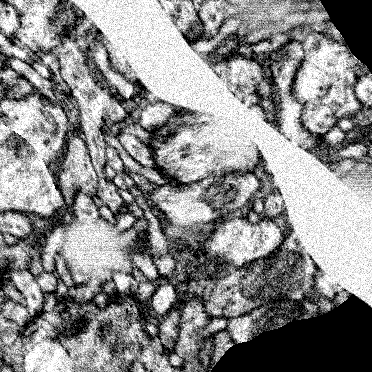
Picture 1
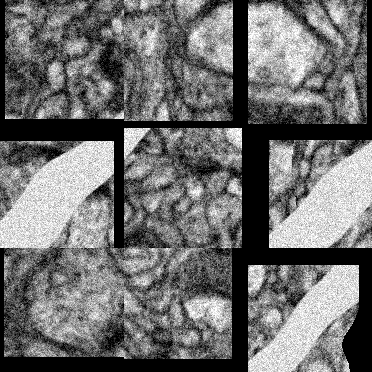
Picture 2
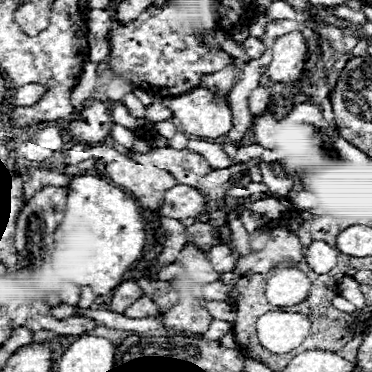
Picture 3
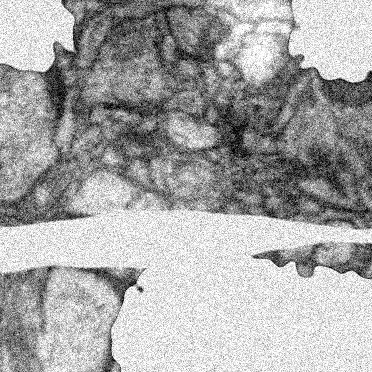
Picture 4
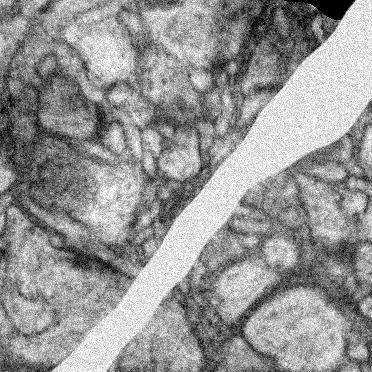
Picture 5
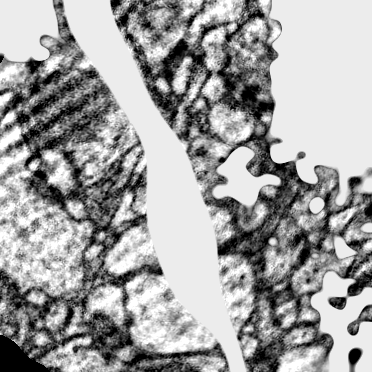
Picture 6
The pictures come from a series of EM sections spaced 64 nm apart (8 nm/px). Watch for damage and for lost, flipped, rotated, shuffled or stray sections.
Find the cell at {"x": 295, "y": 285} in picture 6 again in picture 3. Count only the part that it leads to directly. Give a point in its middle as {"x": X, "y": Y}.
{"x": 188, "y": 315}

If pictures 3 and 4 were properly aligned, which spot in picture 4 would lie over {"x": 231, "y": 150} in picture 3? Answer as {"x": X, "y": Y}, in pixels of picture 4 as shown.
{"x": 222, "y": 162}

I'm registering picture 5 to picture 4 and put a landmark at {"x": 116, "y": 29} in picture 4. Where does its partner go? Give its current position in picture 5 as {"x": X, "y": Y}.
{"x": 45, "y": 184}

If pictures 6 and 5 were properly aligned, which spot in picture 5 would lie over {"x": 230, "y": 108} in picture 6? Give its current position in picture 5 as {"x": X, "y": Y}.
{"x": 172, "y": 150}

